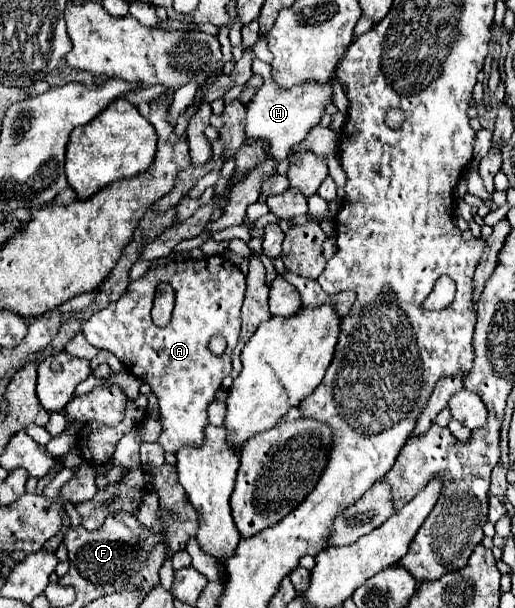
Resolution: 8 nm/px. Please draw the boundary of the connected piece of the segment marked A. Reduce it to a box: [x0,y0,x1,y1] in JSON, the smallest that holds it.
[83,255,245,453]

